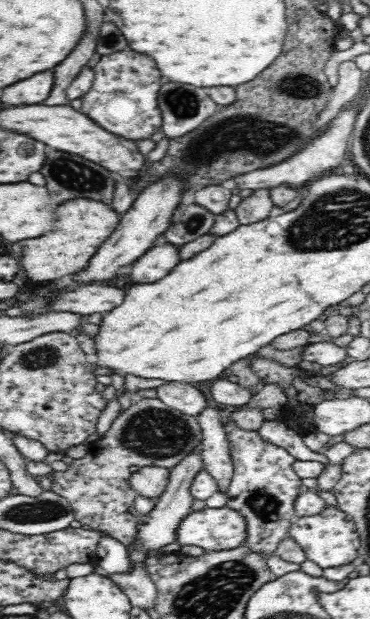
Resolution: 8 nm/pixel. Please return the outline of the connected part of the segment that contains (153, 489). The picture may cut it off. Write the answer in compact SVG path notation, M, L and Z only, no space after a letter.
M142 467L131 476L130 486L138 496L158 501L169 483L168 468Z

